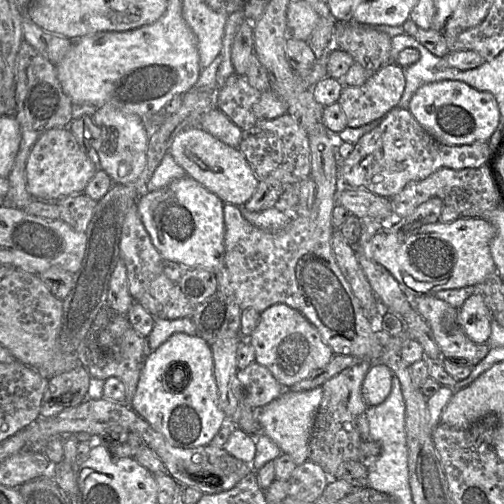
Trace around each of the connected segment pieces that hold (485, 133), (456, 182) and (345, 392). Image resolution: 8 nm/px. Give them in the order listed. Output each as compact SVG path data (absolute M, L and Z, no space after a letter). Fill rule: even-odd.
M443 80L421 86L412 96L408 110L432 137L445 145L488 141L500 119L499 107L493 94L478 91L458 80Z
M491 159L479 168L453 170L442 167L425 179L406 185L391 199L394 217L402 218L411 214L432 197L438 197L445 206L453 207L462 218L482 218L488 221L489 214L499 206Z
M363 360L355 366L344 369L321 386L323 397L309 439L309 460L318 464L331 479L335 478L335 473L342 463L362 461L363 440L357 419L368 409L362 395L362 384L372 363Z

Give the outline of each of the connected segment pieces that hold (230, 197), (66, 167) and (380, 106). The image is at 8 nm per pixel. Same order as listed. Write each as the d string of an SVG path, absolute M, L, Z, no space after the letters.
M200 126L187 128L173 139L169 152L187 173L224 203L243 206L255 192L259 180L238 148L231 147Z
M69 127L52 128L39 137L27 158L27 189L34 198L56 201L62 197L84 193L97 169L98 165L81 150Z
M388 63L359 86L344 86L339 97L347 120L347 126L358 128L372 121L382 119L390 110L398 106L405 89L404 68L396 63Z

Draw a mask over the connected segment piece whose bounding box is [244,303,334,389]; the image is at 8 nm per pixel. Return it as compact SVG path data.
M282 303L274 304L260 313L255 330L244 339L255 350L255 362L266 367L284 389L324 368L334 356L331 348L322 341L317 328L299 311Z

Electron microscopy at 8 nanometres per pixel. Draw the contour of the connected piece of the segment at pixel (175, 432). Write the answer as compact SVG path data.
M173 334L147 357L129 406L174 447L208 445L227 422L218 404L210 345L197 335Z

